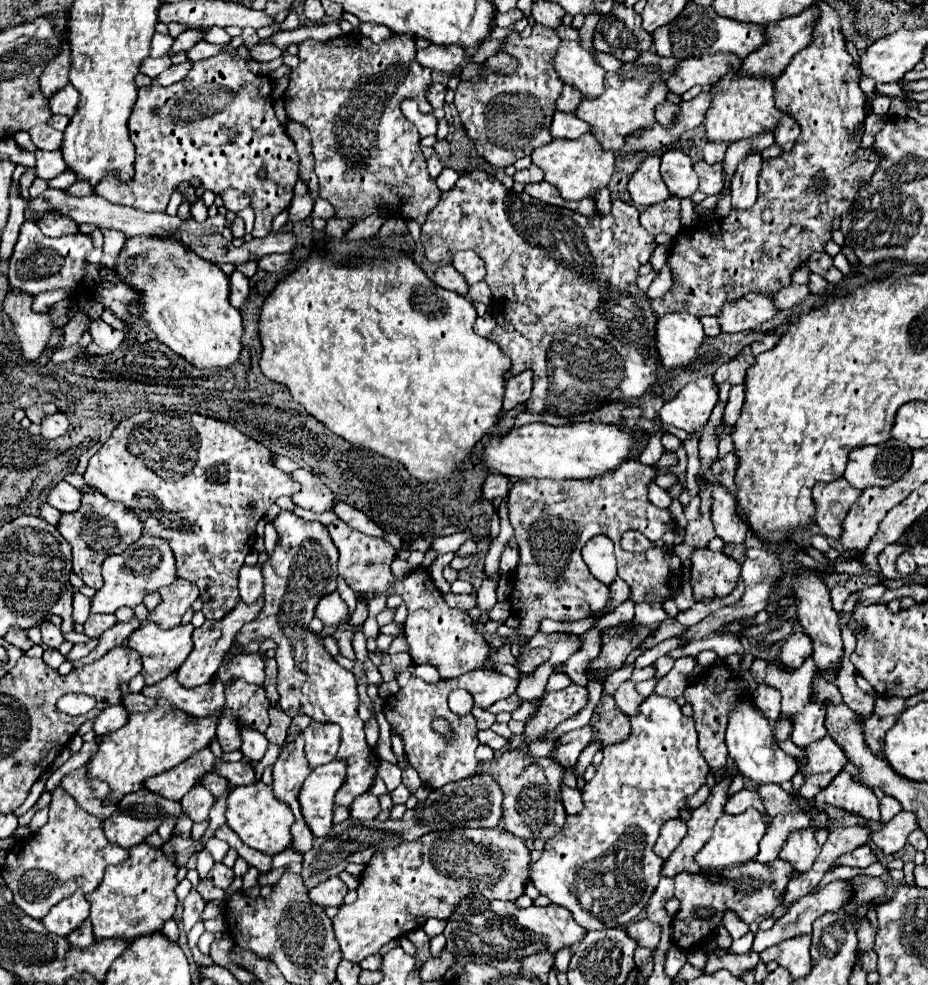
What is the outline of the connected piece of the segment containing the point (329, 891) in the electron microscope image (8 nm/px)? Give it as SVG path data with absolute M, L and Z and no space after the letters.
M332 876L326 882L322 882L322 884L318 884L316 888L310 890L310 900L314 904L322 906L322 908L326 908L326 906L342 906L346 892L348 892L346 884L338 876Z

